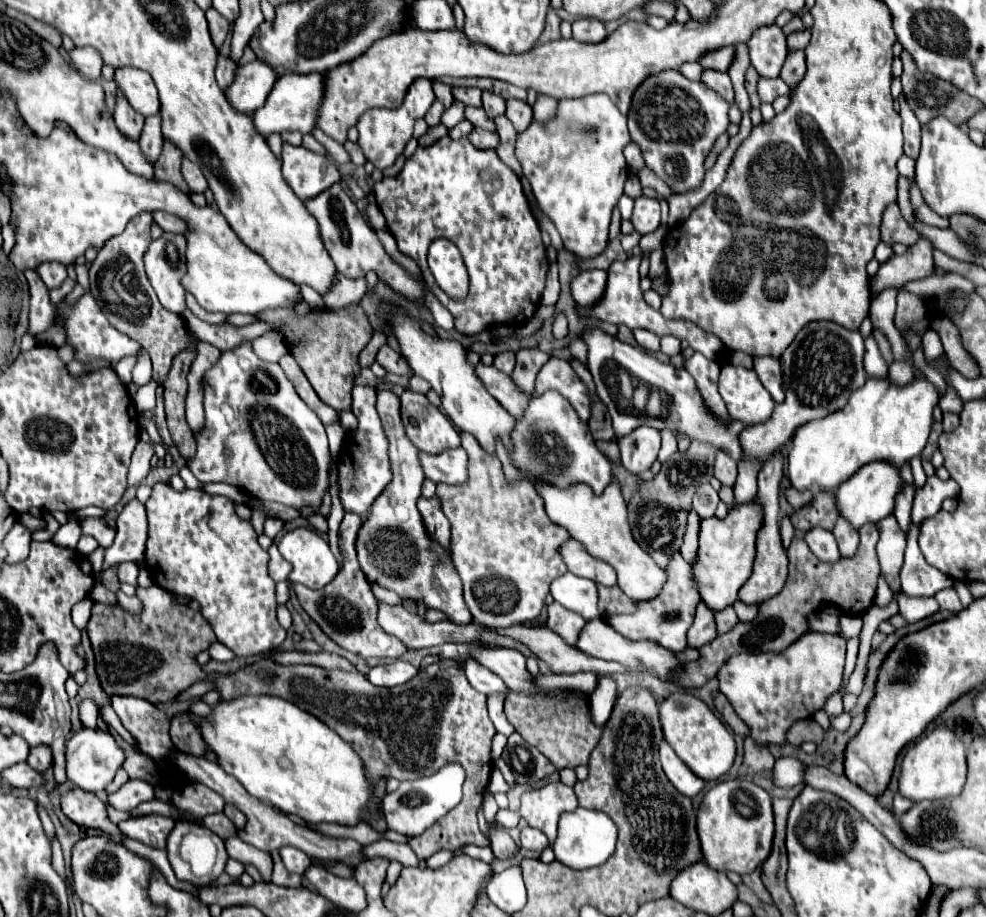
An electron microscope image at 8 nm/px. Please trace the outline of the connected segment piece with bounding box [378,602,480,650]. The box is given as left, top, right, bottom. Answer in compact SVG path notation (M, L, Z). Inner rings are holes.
M378 602L378 622L388 632L406 642L408 648L430 648L444 642L468 642L478 638L474 624L458 626L452 622L422 622L416 614L404 610L404 606L390 606Z

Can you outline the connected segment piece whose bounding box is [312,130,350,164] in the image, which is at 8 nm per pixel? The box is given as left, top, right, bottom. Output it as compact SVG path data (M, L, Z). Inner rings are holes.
M314 130L312 134L314 134L314 138L328 150L328 154L330 154L330 158L332 158L334 162L338 162L338 164L348 164L348 162L350 162L350 156L348 156L348 152L344 150L344 146L342 146L340 142L336 142L336 140L332 140L332 138L326 138L326 134L322 134L320 130Z

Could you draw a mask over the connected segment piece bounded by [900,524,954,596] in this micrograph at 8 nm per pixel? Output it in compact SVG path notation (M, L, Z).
M912 526L908 532L906 560L900 572L900 590L910 596L932 596L942 588L952 588L952 578L940 570L928 566L918 548L918 526Z

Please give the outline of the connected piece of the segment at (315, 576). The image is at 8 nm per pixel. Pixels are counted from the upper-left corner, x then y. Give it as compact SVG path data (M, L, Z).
M310 526L294 528L282 536L278 550L294 568L290 582L300 582L308 588L326 586L338 572L338 564L328 548L328 542Z

